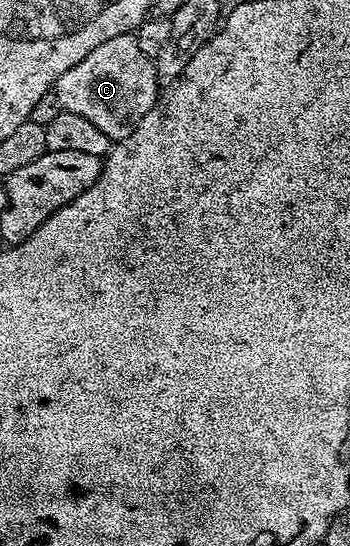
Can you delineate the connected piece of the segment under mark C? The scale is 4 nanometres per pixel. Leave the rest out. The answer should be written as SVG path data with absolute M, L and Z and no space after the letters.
M136 34L111 37L99 49L91 49L79 65L71 65L55 84L55 94L62 111L79 113L91 125L107 133L110 141L127 137L157 103L159 84L154 60L139 49Z

